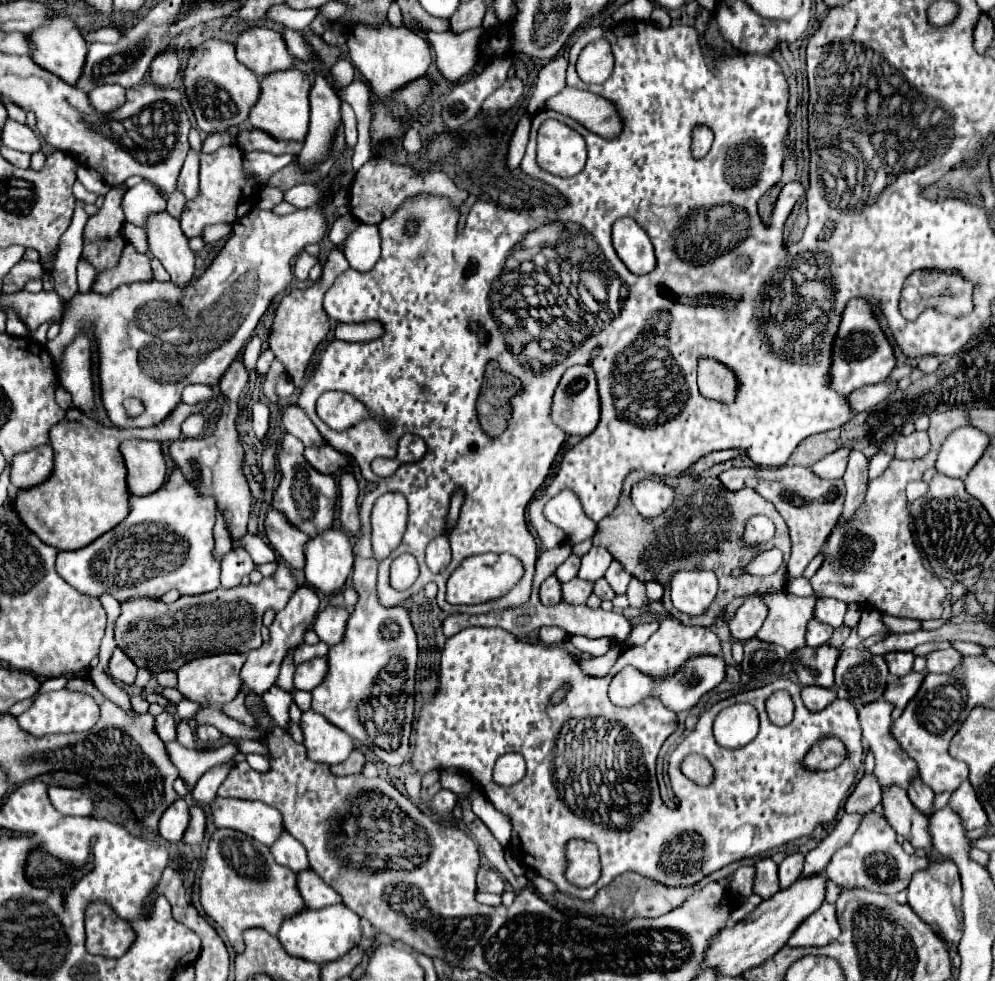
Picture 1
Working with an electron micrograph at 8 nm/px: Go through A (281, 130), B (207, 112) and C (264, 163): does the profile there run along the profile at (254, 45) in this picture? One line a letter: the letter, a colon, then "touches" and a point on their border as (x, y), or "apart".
A: touches (277, 71)
B: touches (243, 63)
C: apart

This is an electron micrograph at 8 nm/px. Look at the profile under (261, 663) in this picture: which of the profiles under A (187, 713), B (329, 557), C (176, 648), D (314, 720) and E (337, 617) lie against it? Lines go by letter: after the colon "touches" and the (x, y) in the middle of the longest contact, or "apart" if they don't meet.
A: apart
B: touches (314, 590)
C: touches (289, 600)
D: apart
E: touches (315, 617)

